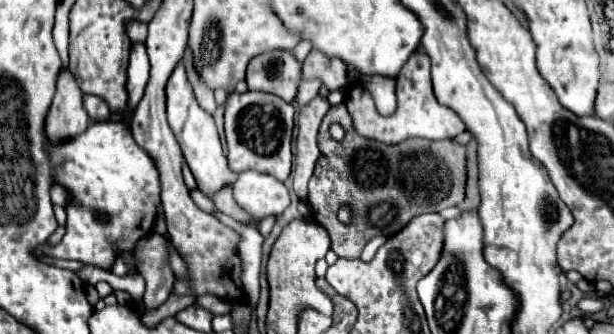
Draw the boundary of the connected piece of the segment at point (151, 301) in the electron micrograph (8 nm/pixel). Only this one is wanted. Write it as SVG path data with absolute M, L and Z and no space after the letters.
M159 234L145 236L135 246L135 254L141 260L139 272L147 280L143 304L145 308L157 308L171 296L173 282L175 282L175 274L169 264L167 238Z

